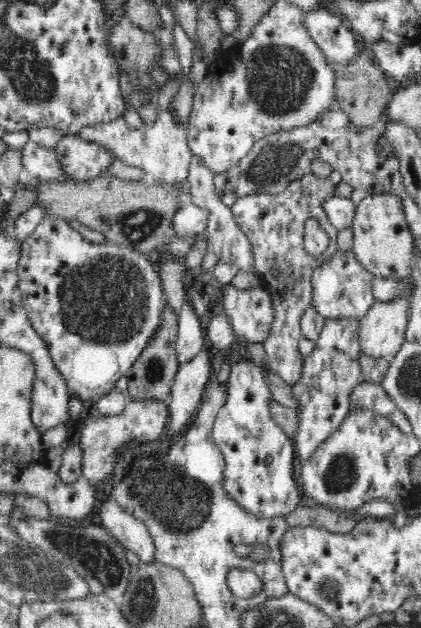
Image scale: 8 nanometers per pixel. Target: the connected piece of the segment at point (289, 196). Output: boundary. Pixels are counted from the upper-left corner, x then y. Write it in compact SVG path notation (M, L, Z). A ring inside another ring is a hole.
M308 174L298 181L294 181L283 193L280 193L280 203L266 203L266 199L254 199L254 197L242 197L236 201L230 209L234 220L244 235L252 243L252 252L257 273L261 275L263 286L273 294L274 306L276 306L276 321L270 337L263 345L267 353L266 360L272 373L284 380L292 389L302 381L305 361L307 356L300 352L301 321L304 311L313 299L312 278L314 270L330 260L332 255L338 252L337 236L339 229L330 224L326 213L321 209L321 202L327 196L333 196L335 187L328 179L320 179L314 174ZM278 205L278 215L282 213L280 207L284 207L286 213L286 229L268 229L266 223L258 221L264 219L264 215L274 211ZM310 221L316 221L329 237L328 250L320 256L310 256L305 249L307 226Z

